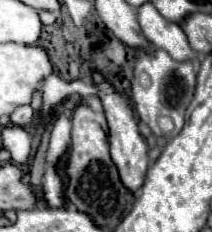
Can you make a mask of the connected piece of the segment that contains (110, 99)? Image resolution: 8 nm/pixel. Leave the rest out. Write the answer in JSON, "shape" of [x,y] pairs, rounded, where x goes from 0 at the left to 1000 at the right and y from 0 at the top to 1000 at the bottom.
{"shape":[[[443,310],[443,362],[472,397],[481,457],[491,457],[500,517],[509,517],[509,552],[519,552],[519,672],[528,672],[528,698],[547,707],[547,724],[566,741],[575,793],[632,836],[679,793],[679,759],[689,759],[689,733],[698,733],[689,603],[651,569],[651,543],[642,543],[642,517],[632,517],[632,491],[623,491],[623,466],[613,466],[604,431],[575,405],[557,405],[462,310]]]}

